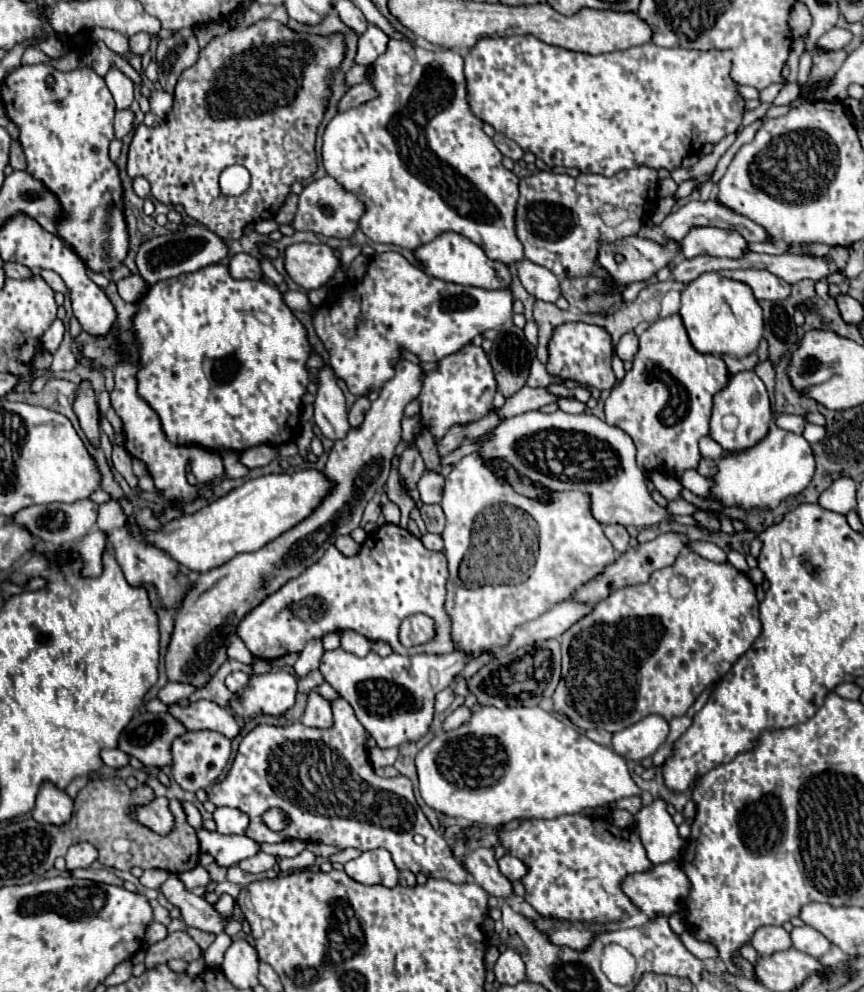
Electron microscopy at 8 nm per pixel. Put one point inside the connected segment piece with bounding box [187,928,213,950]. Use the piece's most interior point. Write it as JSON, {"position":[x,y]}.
{"position":[204,939]}

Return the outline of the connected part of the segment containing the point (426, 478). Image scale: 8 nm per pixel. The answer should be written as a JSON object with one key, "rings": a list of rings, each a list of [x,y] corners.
{"rings":[[[425,472],[419,480],[419,494],[421,502],[425,504],[439,504],[443,494],[443,476],[439,472]]]}

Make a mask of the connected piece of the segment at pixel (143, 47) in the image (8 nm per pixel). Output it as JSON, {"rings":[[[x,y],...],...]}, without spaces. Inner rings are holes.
{"rings":[[[139,32],[139,34],[131,36],[129,38],[131,52],[135,55],[143,56],[149,50],[149,42],[151,42],[151,36],[145,34],[145,32]]]}

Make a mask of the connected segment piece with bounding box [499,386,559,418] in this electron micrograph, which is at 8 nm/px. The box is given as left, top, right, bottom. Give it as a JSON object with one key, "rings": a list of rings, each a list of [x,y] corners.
{"rings":[[[525,386],[523,390],[519,390],[519,394],[505,400],[505,406],[499,410],[499,414],[505,416],[505,418],[511,418],[511,416],[517,416],[517,414],[539,410],[541,406],[557,402],[557,400],[559,400],[559,396],[547,392],[547,388]]]}

